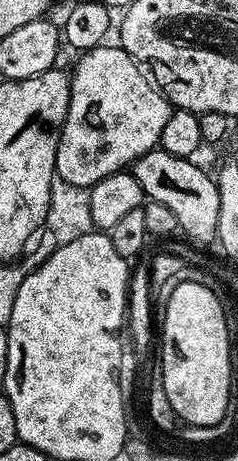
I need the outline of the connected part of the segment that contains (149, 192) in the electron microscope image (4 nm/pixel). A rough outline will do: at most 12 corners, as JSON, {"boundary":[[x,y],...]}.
{"boundary":[[156,149],[133,173],[192,244],[214,244],[219,185],[194,158]]}

